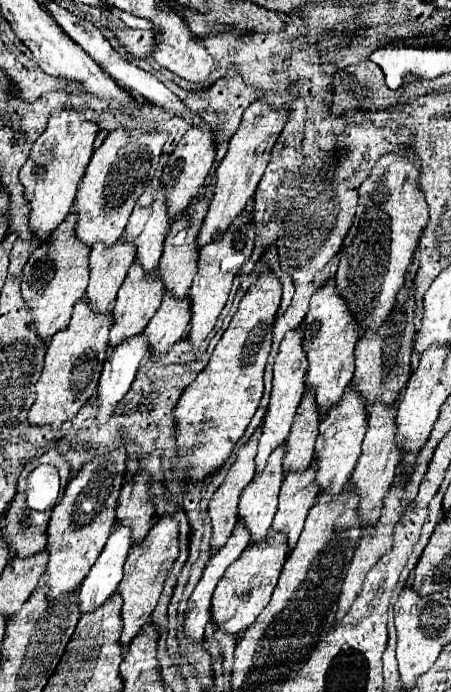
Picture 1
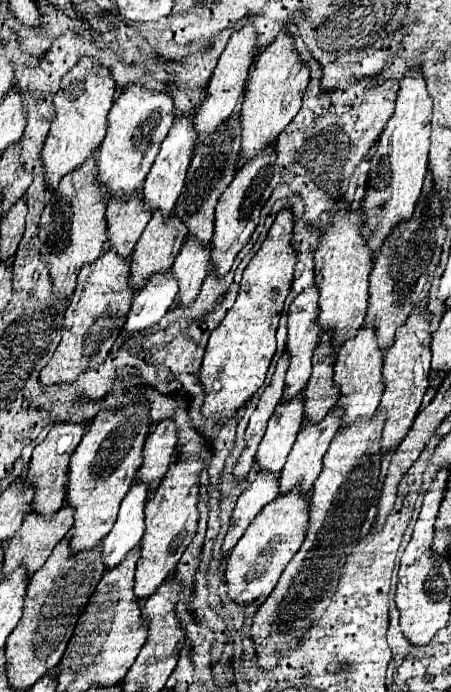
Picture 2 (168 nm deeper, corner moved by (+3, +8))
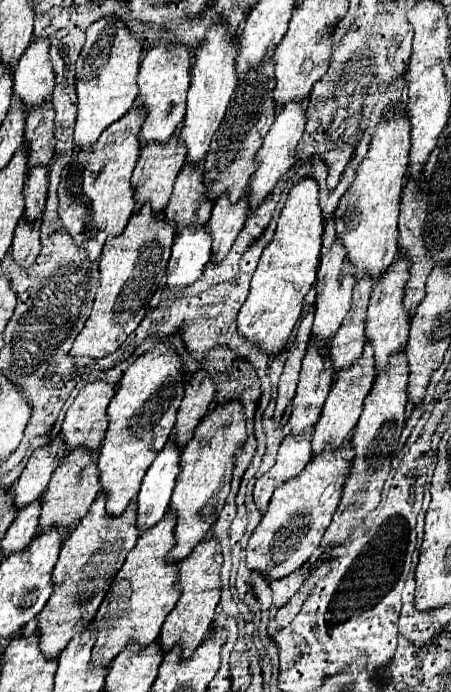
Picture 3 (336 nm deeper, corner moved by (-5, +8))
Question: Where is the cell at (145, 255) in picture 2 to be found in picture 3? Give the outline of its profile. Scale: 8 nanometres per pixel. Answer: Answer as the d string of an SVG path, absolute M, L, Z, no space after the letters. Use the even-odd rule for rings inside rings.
M186 164L180 170L178 178L176 178L174 192L172 192L170 202L164 210L166 220L178 222L176 224L176 232L178 232L178 228L184 228L186 224L204 224L204 222L208 222L208 218L212 214L212 206L214 206L214 202L208 198L208 188L206 188L206 182L204 182L204 164Z

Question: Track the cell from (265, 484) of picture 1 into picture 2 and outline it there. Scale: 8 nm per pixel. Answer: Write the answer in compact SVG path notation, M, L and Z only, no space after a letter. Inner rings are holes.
M302 394L294 400L280 400L274 414L268 420L266 434L258 446L254 462L260 472L280 476L286 456L296 440L296 434L302 426Z

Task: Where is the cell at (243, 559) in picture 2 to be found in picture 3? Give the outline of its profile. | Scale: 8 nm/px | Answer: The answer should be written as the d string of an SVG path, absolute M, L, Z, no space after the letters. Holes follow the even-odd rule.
M346 440L336 448L326 448L312 456L298 476L274 490L262 522L250 536L246 548L248 568L256 568L270 578L284 578L310 560L332 522L332 514L340 504L344 480L348 478L352 468L350 460L354 460L354 450L350 446L350 440Z

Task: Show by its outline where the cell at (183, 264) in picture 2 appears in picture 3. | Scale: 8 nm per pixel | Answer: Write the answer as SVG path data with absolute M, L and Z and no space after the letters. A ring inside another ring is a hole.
M246 192L240 196L240 200L236 204L232 204L228 200L228 194L222 194L216 200L212 216L208 220L210 234L214 236L212 256L216 260L222 260L230 252L230 248L232 248L238 232L246 224L248 210L250 210L250 206L248 206L248 200L246 200Z

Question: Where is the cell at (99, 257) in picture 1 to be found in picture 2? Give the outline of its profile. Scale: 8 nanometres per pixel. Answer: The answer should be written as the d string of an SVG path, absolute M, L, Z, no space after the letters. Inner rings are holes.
M138 194L126 200L126 204L118 204L118 200L110 202L106 206L106 250L116 248L118 256L128 258L150 218L142 212Z

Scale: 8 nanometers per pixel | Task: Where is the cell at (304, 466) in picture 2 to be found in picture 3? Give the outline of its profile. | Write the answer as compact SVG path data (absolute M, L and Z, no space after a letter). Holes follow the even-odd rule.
M370 344L364 346L364 352L362 356L348 368L340 370L336 374L336 380L334 380L334 386L328 394L328 400L324 404L324 410L320 414L320 420L316 422L316 430L314 430L314 436L312 436L312 452L322 452L326 446L336 446L338 442L346 440L348 434L352 432L352 428L356 426L358 418L360 418L360 412L362 412L362 406L364 406L364 398L368 396L372 384L374 384L374 378L376 378L376 372L374 372L374 348Z

